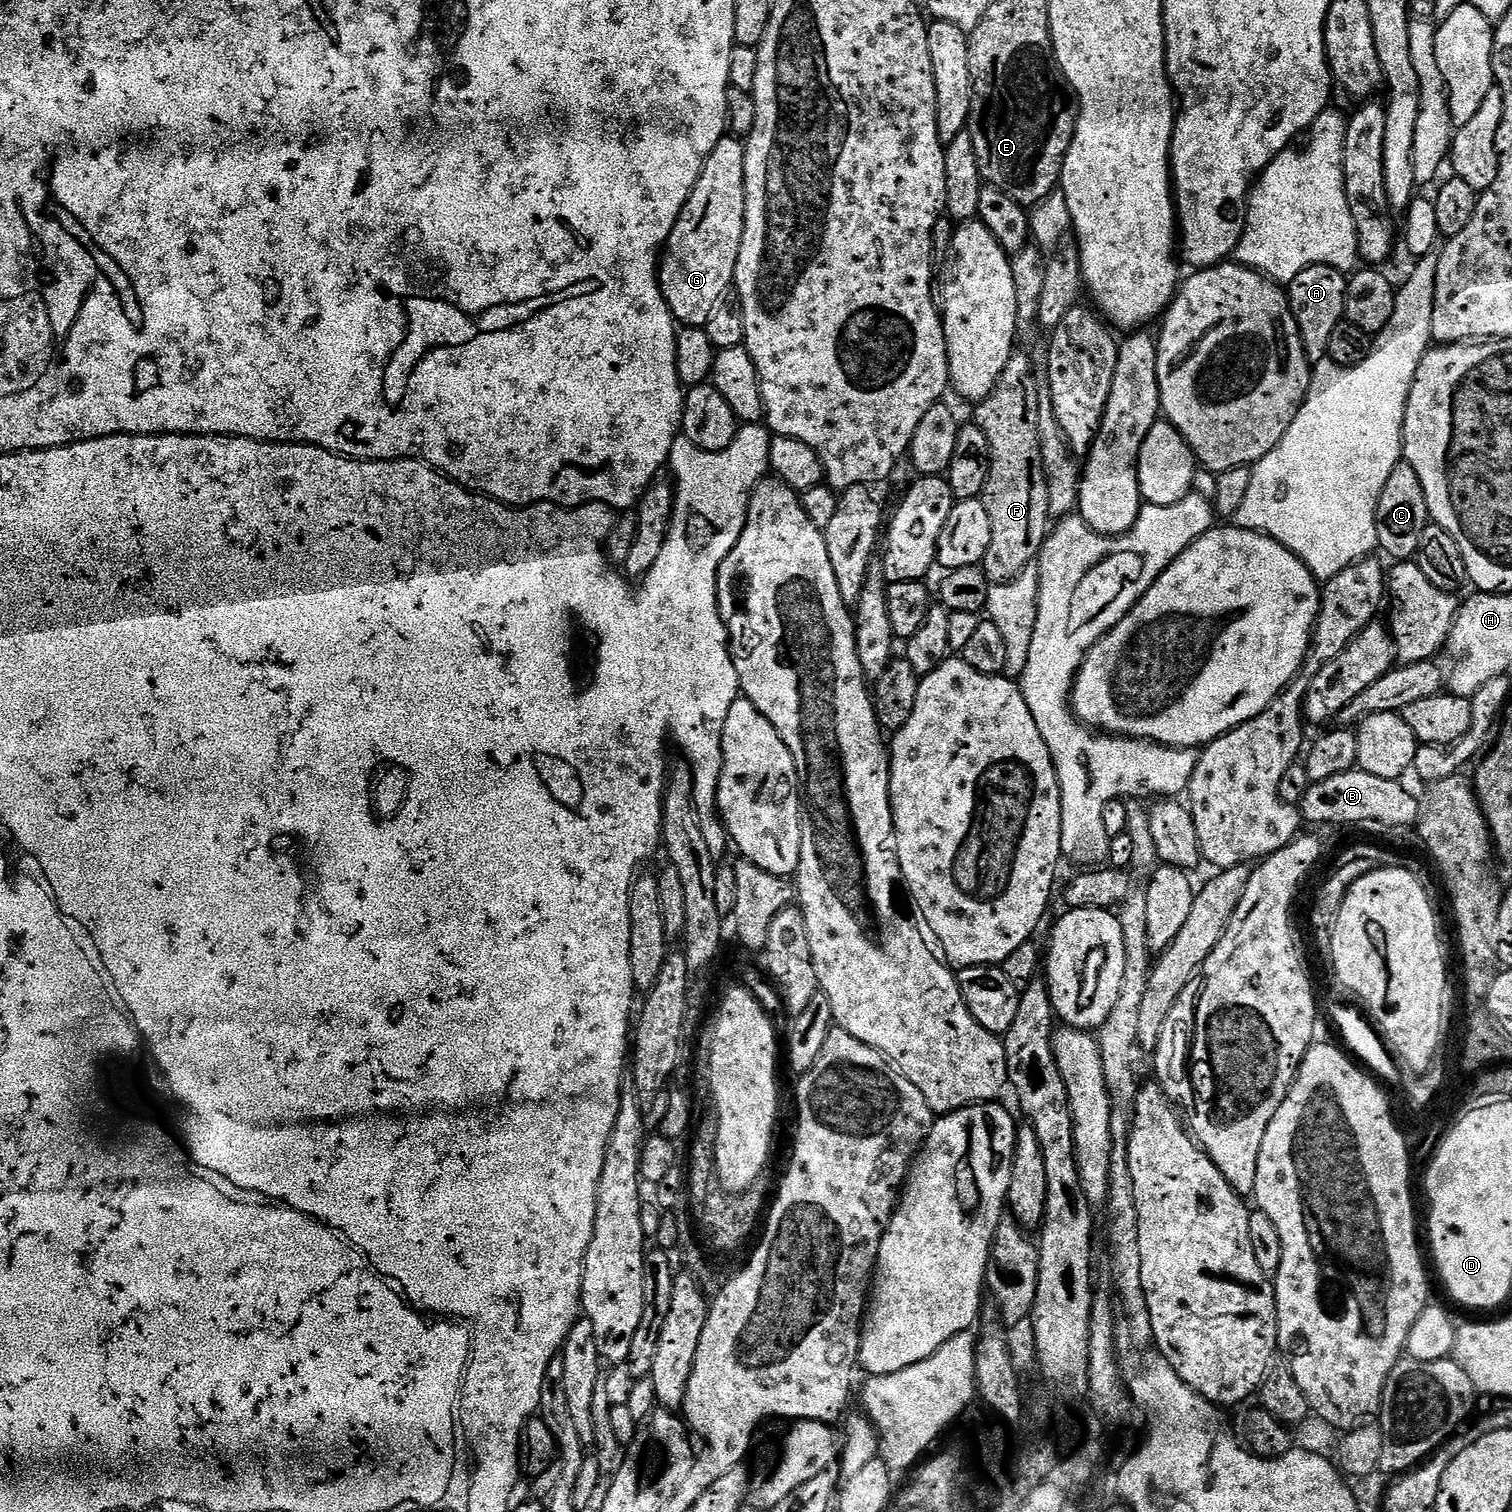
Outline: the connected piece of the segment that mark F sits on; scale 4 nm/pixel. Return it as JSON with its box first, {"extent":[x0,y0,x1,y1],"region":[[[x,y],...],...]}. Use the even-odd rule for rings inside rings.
{"extent":[974,354,1050,585],"region":[[[1014,354],[995,390],[975,405],[974,422],[989,440],[989,476],[982,493],[992,530],[990,550],[986,550],[982,565],[989,585],[1009,583],[1022,574],[1026,566],[1039,557],[1044,538],[1050,531],[1048,491],[1041,466],[1039,432],[1033,416],[1034,404],[1042,392],[1030,384],[1031,378],[1031,362]]]}

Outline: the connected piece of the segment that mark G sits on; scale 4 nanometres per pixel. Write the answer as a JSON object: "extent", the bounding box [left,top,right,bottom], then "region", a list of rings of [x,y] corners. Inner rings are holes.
{"extent":[658,139,746,328],"region":[[[739,139],[730,140],[720,140],[704,163],[698,182],[684,204],[674,230],[668,235],[668,242],[662,249],[662,259],[658,264],[660,293],[664,295],[664,301],[668,303],[674,319],[690,328],[704,327],[706,318],[710,318],[710,310],[714,310],[714,302],[718,302],[718,297],[729,291],[733,287],[732,282],[737,279],[735,263],[738,262],[746,207],[746,186],[743,184],[744,145]]]}

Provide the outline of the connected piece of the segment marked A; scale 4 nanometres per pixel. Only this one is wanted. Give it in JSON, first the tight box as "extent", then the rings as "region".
{"extent":[1287,264,1349,362],"region":[[[1315,264],[1302,270],[1302,274],[1298,274],[1298,278],[1294,278],[1292,283],[1287,285],[1288,305],[1292,307],[1292,313],[1298,322],[1304,352],[1309,361],[1319,362],[1327,357],[1330,333],[1333,332],[1334,326],[1338,326],[1340,321],[1345,319],[1344,303],[1348,293],[1348,282],[1349,277],[1337,268]]]}

